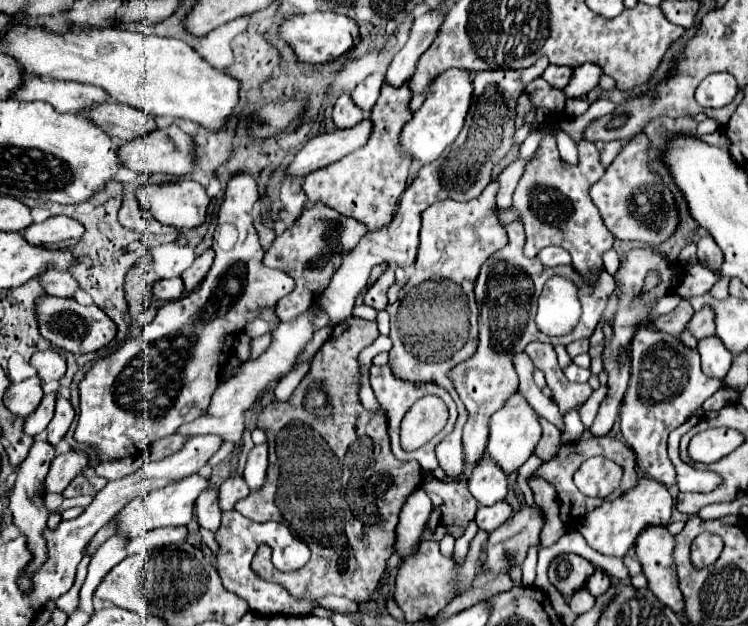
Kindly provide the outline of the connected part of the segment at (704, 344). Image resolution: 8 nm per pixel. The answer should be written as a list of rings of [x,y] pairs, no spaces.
[[[716,336],[704,338],[698,342],[698,352],[702,356],[704,374],[724,380],[728,374],[728,368],[732,364],[732,354],[724,348],[722,340]]]

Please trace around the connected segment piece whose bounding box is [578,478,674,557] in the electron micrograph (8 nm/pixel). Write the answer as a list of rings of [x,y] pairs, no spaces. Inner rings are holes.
[[[640,478],[638,484],[628,490],[626,494],[618,496],[616,500],[606,500],[592,512],[588,512],[580,524],[578,532],[586,538],[586,542],[598,550],[600,554],[608,556],[623,557],[628,548],[634,544],[638,534],[648,526],[648,524],[668,524],[672,516],[672,496],[666,490],[664,484],[650,480],[650,478]]]

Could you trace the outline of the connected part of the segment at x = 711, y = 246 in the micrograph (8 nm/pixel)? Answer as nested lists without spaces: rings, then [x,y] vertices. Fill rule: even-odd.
[[[704,236],[704,238],[698,242],[698,252],[696,252],[696,256],[698,256],[698,262],[700,262],[702,266],[706,266],[708,270],[712,270],[712,272],[720,270],[720,266],[722,266],[722,252],[720,252],[720,248],[716,248],[712,236]]]

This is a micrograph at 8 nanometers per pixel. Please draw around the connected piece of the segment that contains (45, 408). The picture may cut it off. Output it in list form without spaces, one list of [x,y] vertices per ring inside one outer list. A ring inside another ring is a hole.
[[[54,392],[46,394],[42,398],[40,406],[30,416],[24,418],[24,434],[32,436],[32,438],[40,436],[46,430],[48,422],[52,420],[52,416],[54,416]]]

